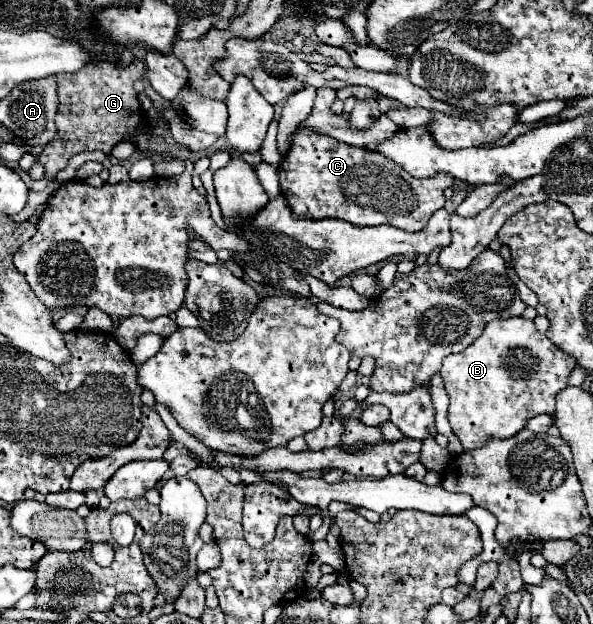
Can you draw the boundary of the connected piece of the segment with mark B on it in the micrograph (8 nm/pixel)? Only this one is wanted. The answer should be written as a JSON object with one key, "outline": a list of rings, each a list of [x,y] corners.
{"outline":[[[507,318],[489,322],[483,334],[471,346],[467,346],[459,354],[447,356],[439,372],[449,394],[449,424],[453,428],[453,434],[461,440],[465,450],[475,450],[493,438],[513,438],[533,416],[553,416],[555,396],[557,392],[567,388],[567,378],[575,366],[577,360],[557,348],[551,340],[547,340],[547,336],[535,328],[533,320]]]}

